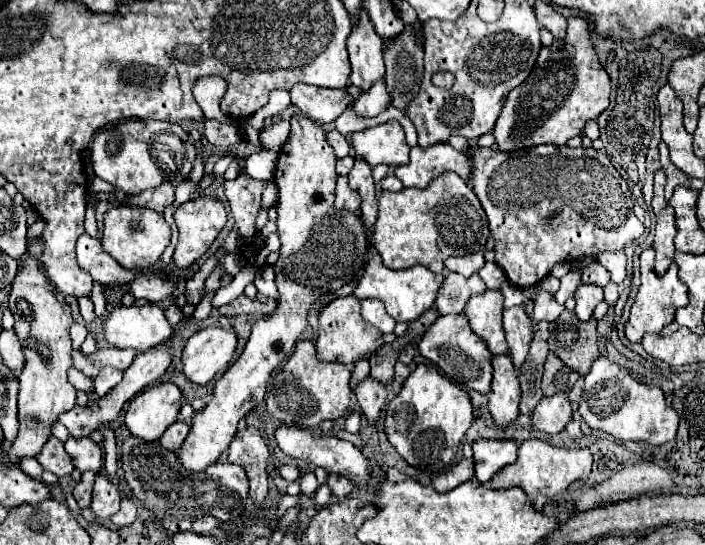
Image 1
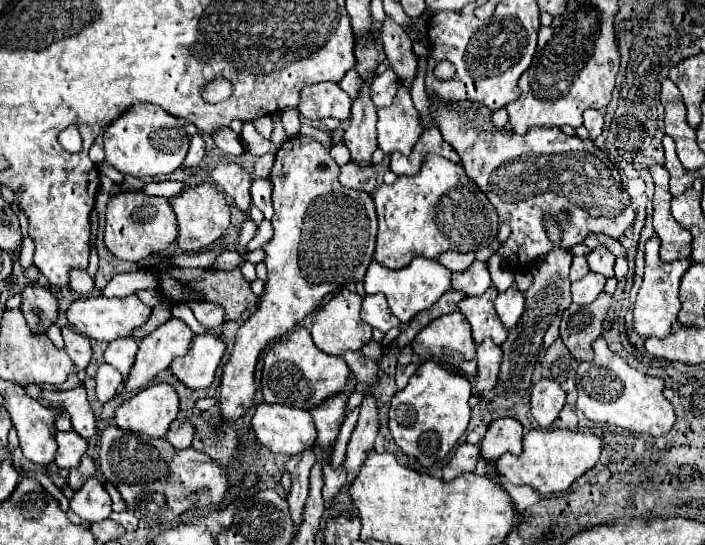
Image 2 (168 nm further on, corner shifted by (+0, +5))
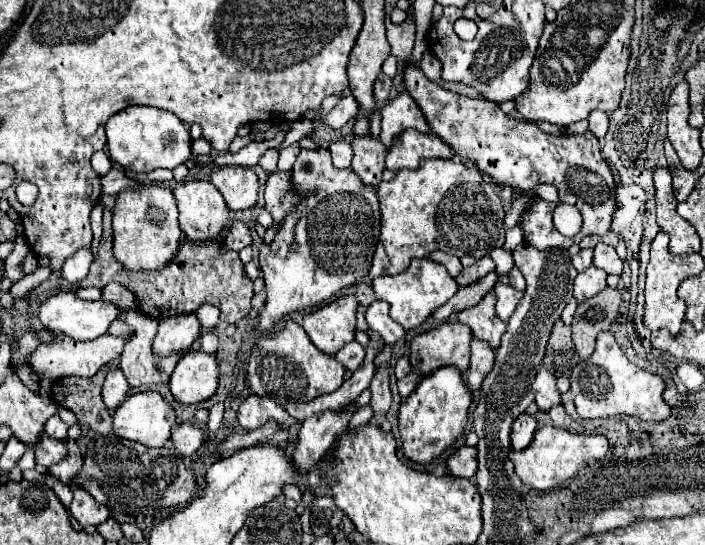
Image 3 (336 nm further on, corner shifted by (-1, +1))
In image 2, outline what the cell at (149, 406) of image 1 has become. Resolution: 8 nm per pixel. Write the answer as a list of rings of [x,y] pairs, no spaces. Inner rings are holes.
[[[153,384],[127,398],[115,410],[115,422],[123,430],[163,438],[179,414],[179,398],[171,384]]]

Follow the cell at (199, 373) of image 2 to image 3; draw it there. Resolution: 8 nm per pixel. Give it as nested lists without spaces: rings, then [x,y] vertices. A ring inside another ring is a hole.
[[[200,348],[188,350],[170,378],[172,396],[182,404],[198,404],[208,400],[218,388],[218,360]]]

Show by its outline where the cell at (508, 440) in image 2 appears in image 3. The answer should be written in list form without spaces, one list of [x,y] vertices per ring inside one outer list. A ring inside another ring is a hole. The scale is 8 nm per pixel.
[[[520,414],[514,424],[512,424],[512,450],[524,450],[528,448],[532,436],[534,436],[534,430],[536,430],[536,420],[528,414]]]

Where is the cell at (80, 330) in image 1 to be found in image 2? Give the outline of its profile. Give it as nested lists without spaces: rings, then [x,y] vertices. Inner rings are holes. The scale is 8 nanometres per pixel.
[[[61,326],[61,334],[65,340],[65,352],[71,358],[73,366],[77,368],[77,372],[85,370],[93,356],[91,342],[85,336],[79,336],[79,332],[75,332],[71,326]]]

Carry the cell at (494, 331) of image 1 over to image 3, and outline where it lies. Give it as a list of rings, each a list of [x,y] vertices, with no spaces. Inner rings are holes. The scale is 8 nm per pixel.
[[[488,292],[482,302],[478,302],[472,308],[466,308],[462,312],[458,312],[458,320],[466,326],[470,326],[474,338],[478,340],[486,340],[494,350],[500,346],[500,338],[506,332],[506,322],[502,322],[496,312],[494,312],[494,304],[496,304],[496,294]]]

